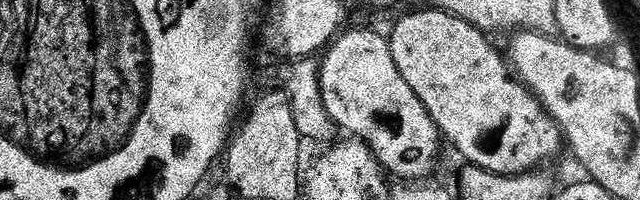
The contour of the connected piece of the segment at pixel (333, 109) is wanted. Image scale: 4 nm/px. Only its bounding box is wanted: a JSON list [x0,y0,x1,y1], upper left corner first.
[318,28,444,182]

